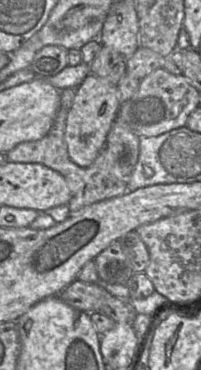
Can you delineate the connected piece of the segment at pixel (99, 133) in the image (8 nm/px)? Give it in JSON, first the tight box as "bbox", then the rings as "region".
{"bbox":[64,73,119,167],"region":[[[90,73],[76,88],[64,129],[64,141],[68,155],[76,165],[89,167],[99,152],[105,148],[107,134],[118,115],[119,108],[117,85],[103,78]]]}

